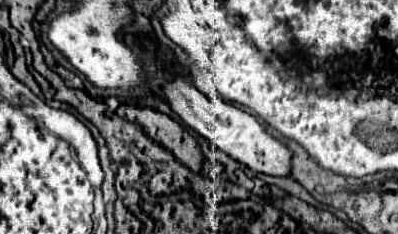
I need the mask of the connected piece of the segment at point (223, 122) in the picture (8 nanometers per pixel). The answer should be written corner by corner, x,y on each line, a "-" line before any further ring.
183,77
167,83
163,87
163,93
171,105
171,109
187,123
191,129
201,133
205,139
209,139
215,147
219,147
223,153
227,153
237,163
249,167
253,173
265,173
273,177
289,177
291,175
291,159
293,151
269,135
257,119
239,107
233,107
231,103
225,103
221,99
211,101
207,95
197,91
191,83
187,83

